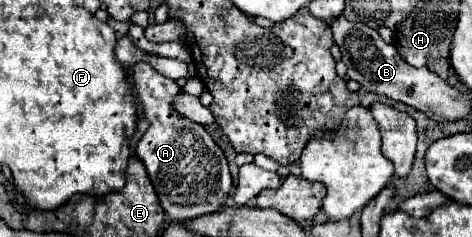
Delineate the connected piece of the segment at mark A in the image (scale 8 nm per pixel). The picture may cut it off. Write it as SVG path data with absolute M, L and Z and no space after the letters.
M147 61L135 63L131 81L137 99L141 101L143 117L149 121L149 129L137 143L135 153L145 163L165 213L175 221L189 221L205 213L219 211L225 205L233 185L229 165L205 127L173 109L173 99L175 95L181 95L183 89L173 79L161 77Z

